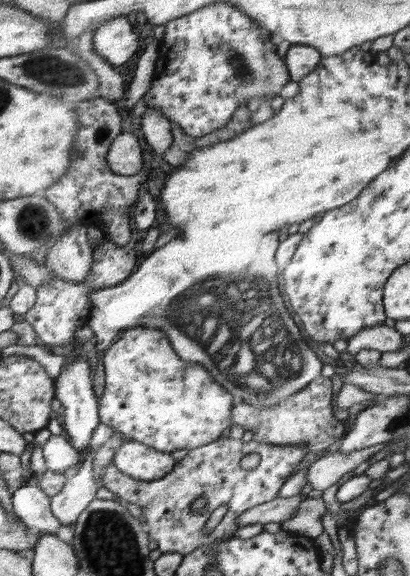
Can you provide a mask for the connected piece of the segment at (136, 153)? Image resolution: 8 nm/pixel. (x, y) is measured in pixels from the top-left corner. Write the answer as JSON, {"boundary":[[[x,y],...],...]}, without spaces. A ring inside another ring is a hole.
{"boundary":[[[129,132],[119,134],[109,146],[106,161],[109,162],[111,173],[115,175],[131,177],[139,173],[144,168],[139,140]]]}

